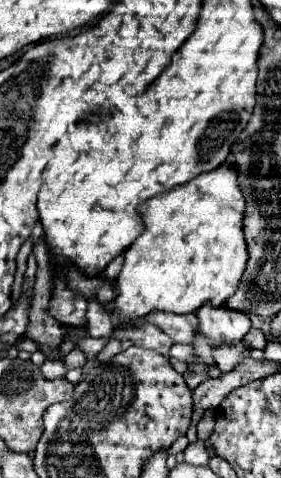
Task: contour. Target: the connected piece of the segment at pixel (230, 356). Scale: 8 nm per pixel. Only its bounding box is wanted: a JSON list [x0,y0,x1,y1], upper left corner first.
[214,342,250,372]

